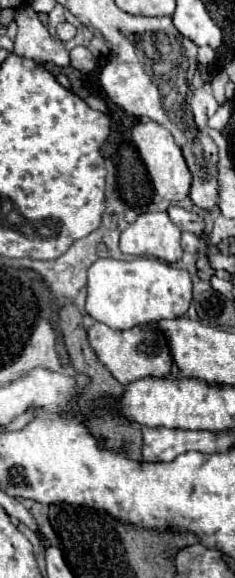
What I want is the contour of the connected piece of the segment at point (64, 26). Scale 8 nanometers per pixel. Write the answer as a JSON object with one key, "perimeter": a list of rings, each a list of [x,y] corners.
{"perimeter":[[[63,21],[63,23],[57,25],[57,35],[59,35],[61,41],[69,41],[69,39],[73,39],[75,33],[77,33],[77,27],[75,27],[73,23],[69,23],[69,21]]]}

